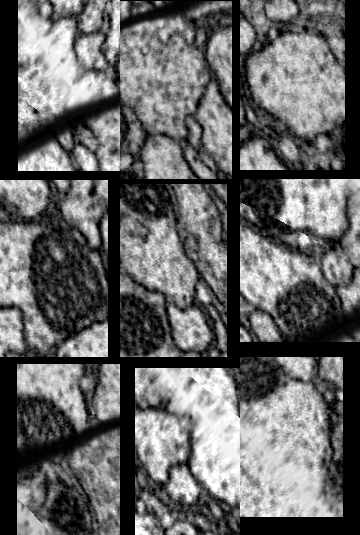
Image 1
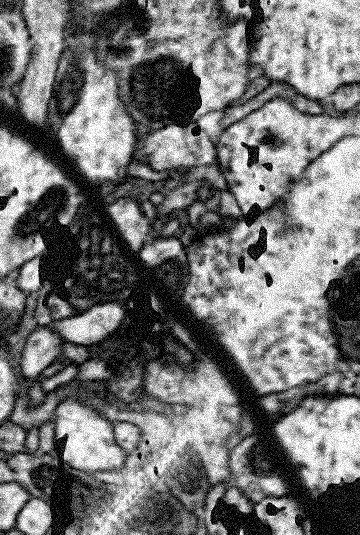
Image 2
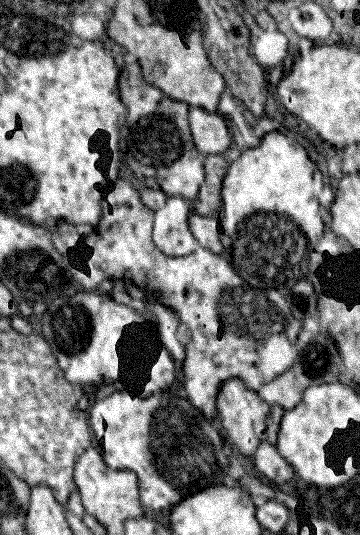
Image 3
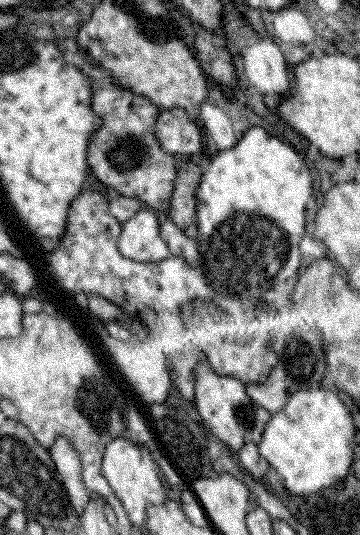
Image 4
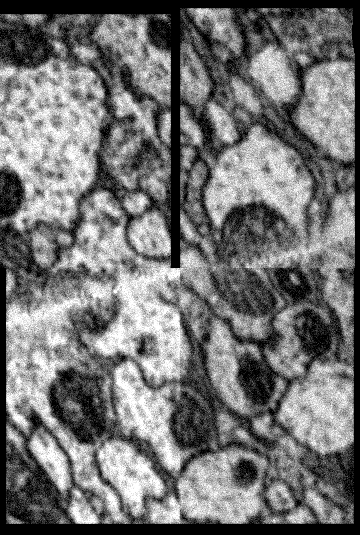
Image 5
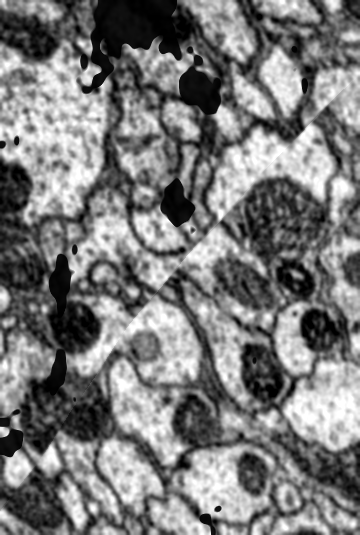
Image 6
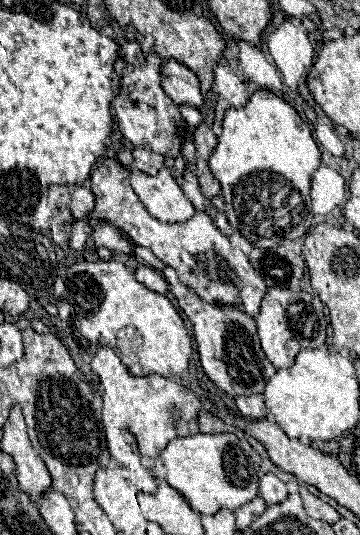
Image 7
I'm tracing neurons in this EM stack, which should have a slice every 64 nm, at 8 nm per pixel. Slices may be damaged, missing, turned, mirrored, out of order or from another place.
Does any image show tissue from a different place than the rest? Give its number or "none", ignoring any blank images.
2

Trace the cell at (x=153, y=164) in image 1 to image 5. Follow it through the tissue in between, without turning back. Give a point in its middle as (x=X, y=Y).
(x=43, y=445)

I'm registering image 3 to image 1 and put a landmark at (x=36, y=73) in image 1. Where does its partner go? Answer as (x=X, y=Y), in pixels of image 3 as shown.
(x=130, y=232)

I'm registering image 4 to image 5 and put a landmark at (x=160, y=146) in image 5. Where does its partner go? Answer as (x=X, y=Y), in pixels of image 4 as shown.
(x=153, y=144)

